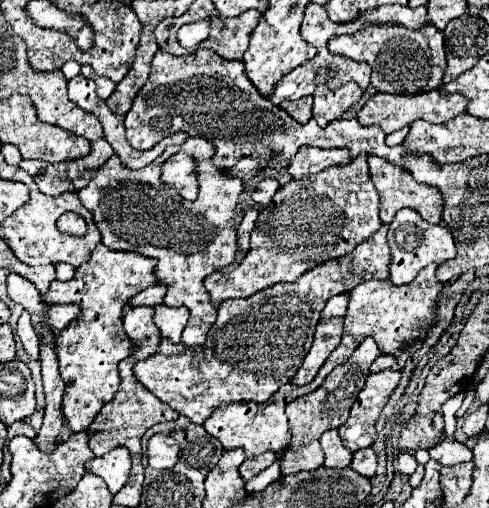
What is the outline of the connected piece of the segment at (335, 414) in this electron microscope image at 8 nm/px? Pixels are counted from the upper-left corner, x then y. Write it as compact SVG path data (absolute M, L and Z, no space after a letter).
M366 338L342 366L332 370L332 374L324 380L320 390L310 392L308 396L302 396L300 400L294 400L292 404L288 404L286 414L288 414L292 440L280 456L280 472L284 476L296 474L296 472L302 472L302 470L316 470L324 464L324 452L320 448L320 436L326 430L340 428L346 422L348 412L354 404L354 398L362 390L364 380L370 374L370 364L378 356L380 356L380 352L378 352L376 342L372 338Z

